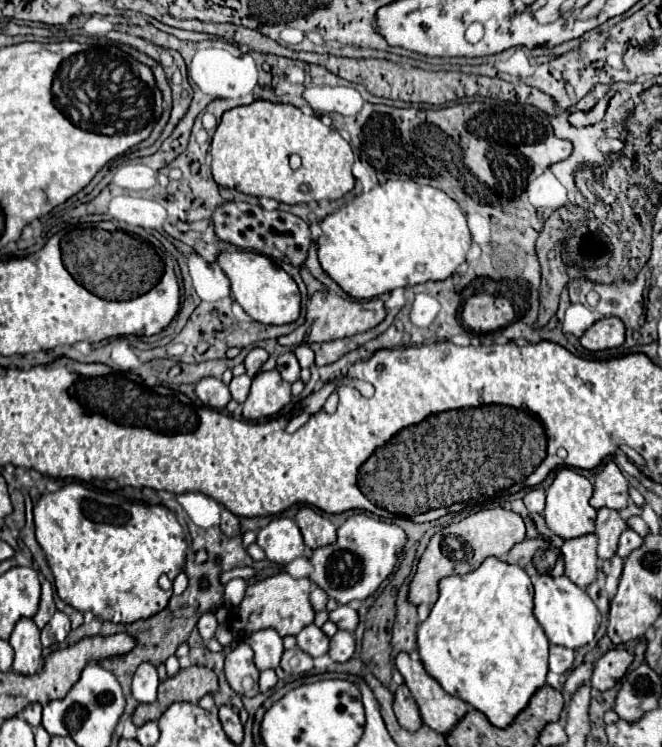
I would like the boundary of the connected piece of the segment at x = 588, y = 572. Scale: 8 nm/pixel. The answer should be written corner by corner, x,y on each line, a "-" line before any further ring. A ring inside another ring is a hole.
594,533
568,539
562,545
562,559
566,577
578,587
588,587
598,575
597,537

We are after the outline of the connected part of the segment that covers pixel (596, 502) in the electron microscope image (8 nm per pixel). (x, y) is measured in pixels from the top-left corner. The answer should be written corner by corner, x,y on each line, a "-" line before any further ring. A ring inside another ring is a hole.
606,463
604,469
596,475
594,483
594,495
590,499
590,505
594,509
608,507
608,509
624,509
628,505
628,481
616,467
616,463

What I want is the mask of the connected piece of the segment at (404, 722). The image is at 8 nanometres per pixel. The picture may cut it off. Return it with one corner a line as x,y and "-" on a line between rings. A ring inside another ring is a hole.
400,685
394,693
394,713
400,721
400,725
408,731
416,731
422,725
420,711
416,701
410,695
410,689
406,685

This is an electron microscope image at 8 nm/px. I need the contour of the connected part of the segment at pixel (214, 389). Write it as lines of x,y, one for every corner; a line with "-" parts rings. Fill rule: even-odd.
216,377
202,379
196,385
196,395
204,405
208,405
212,409
224,409
228,405
228,401
232,399
228,385
224,385
222,379
216,379

